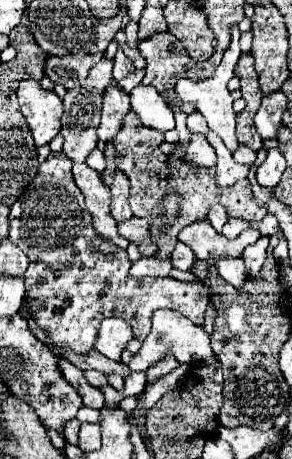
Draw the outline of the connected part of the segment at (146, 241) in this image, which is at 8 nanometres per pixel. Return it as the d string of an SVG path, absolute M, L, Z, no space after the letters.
M133 216L133 218L125 220L125 222L119 222L117 228L119 228L119 234L121 234L123 238L127 238L129 242L133 242L133 244L139 248L141 256L153 256L153 254L155 254L157 246L155 246L155 242L151 240L149 220L145 220L145 218L135 218L135 216Z

